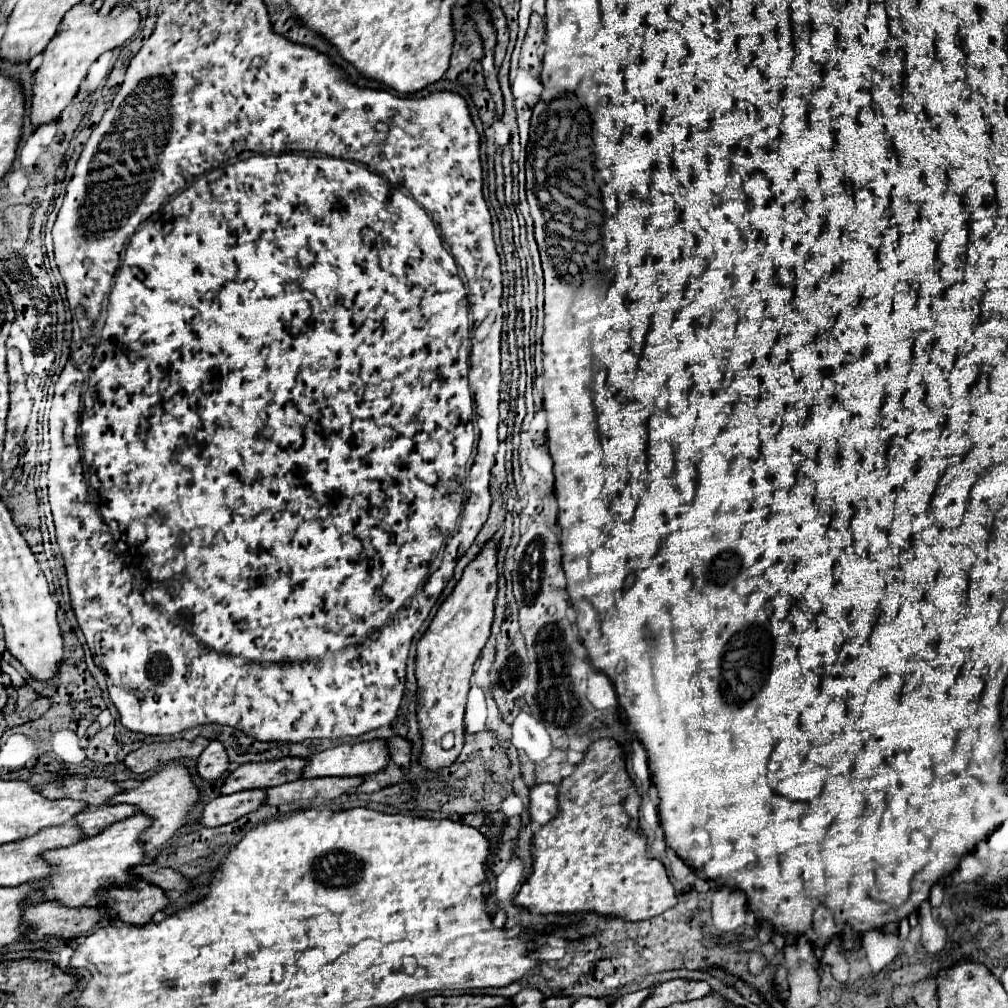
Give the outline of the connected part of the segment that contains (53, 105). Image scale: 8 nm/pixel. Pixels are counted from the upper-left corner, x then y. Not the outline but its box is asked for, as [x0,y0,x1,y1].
[31,3,139,125]

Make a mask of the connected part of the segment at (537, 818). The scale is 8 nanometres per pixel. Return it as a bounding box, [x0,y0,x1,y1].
[529,783,559,825]

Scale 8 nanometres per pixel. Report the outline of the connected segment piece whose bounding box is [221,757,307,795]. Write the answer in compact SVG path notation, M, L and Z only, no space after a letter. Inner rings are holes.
M283 757L277 761L265 763L245 763L233 769L233 773L225 779L221 793L237 793L245 789L269 789L275 785L283 785L303 777L303 769L307 759L303 757Z

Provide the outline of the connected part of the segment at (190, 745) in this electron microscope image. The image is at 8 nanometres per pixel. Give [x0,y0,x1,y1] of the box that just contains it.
[125,737,209,773]

